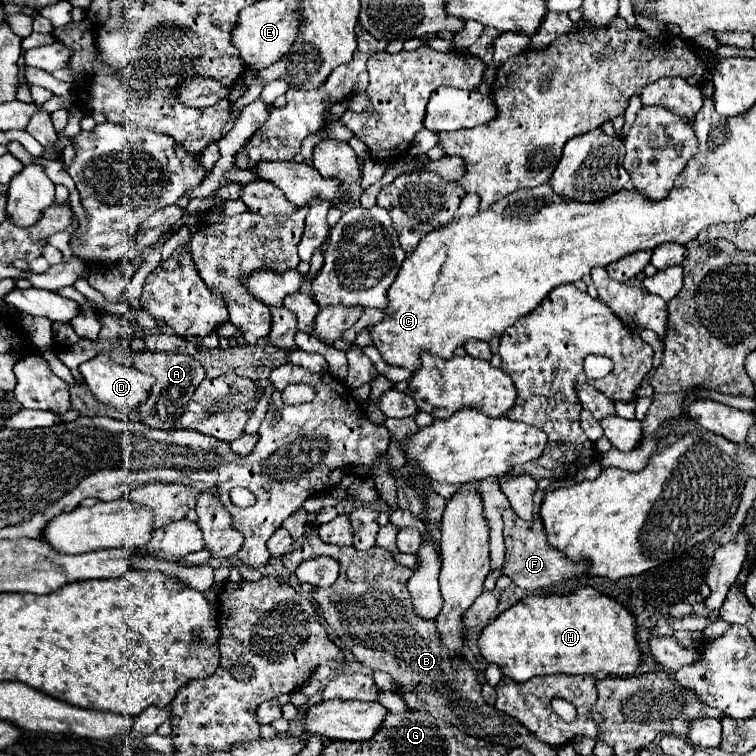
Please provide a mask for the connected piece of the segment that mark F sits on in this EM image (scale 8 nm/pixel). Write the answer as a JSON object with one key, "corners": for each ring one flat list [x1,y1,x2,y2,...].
{"corners":[[510,508,502,512,504,520,504,544,506,544,506,558,504,558,504,576,508,576,516,586,524,590,540,590,546,586,554,586,558,582,566,582,574,576,582,576,584,564,568,564,560,552,554,548,548,548,544,528,540,524,540,518,534,514,532,522,520,520]]}

